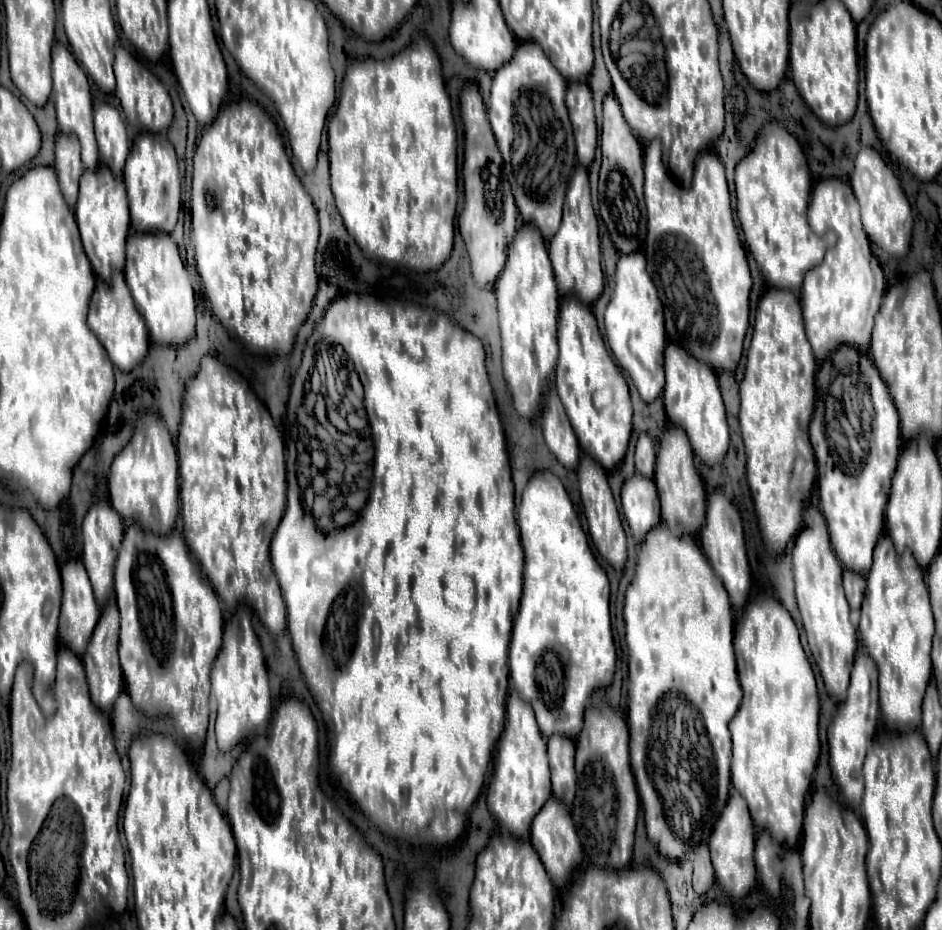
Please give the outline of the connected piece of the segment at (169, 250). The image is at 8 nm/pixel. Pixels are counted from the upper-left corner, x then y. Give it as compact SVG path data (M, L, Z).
M132 231L126 241L124 277L154 343L182 347L194 337L196 295L170 235L144 235L142 239L142 233Z

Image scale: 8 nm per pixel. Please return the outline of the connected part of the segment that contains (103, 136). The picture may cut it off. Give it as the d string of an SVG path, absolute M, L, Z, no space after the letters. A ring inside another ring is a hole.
M100 103L94 109L94 137L98 143L100 163L106 165L114 177L120 177L130 151L130 141L122 115L108 103Z

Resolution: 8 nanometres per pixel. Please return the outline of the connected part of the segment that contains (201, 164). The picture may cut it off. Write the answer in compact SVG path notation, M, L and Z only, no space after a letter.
M250 101L230 103L218 113L214 123L202 131L194 153L190 203L194 263L214 319L220 321L230 335L266 357L290 355L298 329L306 321L318 289L314 257L320 227L314 203L290 165L282 137L260 105Z

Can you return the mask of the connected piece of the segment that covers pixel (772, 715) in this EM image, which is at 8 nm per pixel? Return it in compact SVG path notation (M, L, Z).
M760 595L748 603L740 615L734 635L738 681L744 691L742 705L730 721L732 733L732 787L744 797L754 827L768 831L782 849L796 849L804 825L804 809L810 793L812 777L820 757L818 739L818 691L812 667L800 643L796 623L782 603L772 595Z

